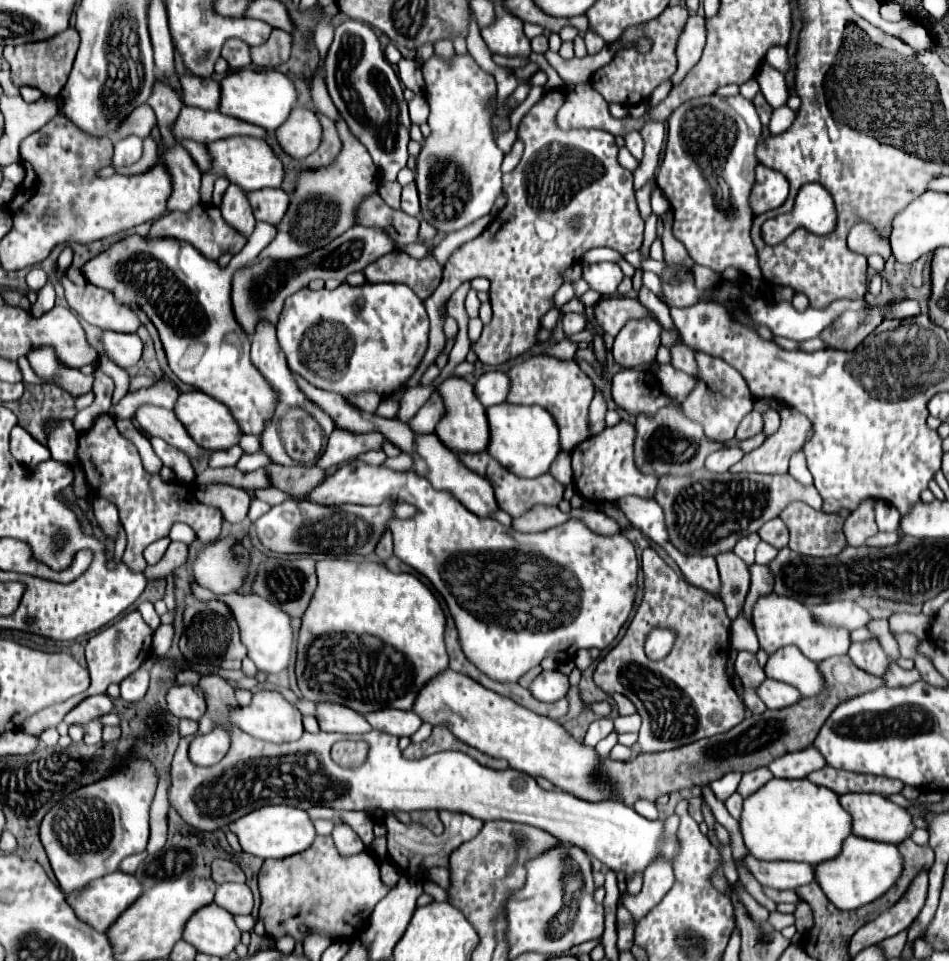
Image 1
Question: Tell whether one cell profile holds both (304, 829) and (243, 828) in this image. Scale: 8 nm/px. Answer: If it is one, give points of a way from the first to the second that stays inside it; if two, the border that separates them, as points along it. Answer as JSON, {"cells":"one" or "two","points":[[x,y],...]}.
{"cells":"one","points":[[273,833]]}

